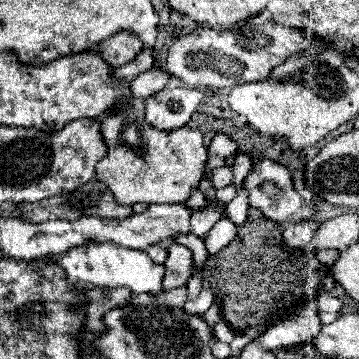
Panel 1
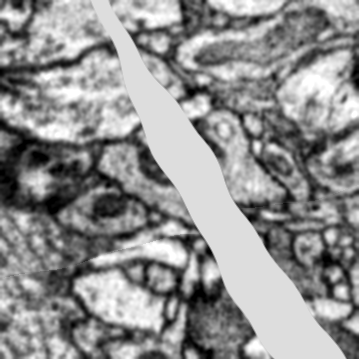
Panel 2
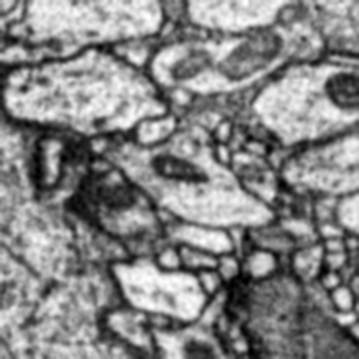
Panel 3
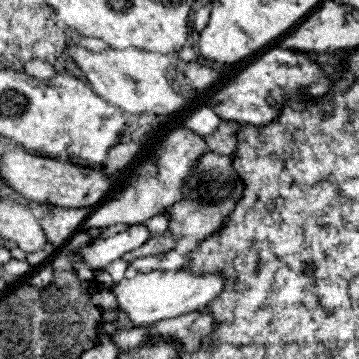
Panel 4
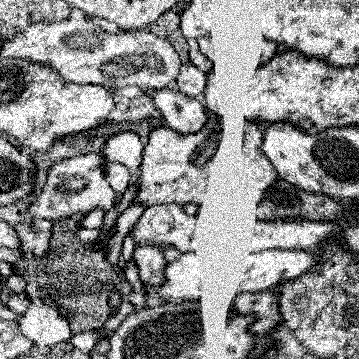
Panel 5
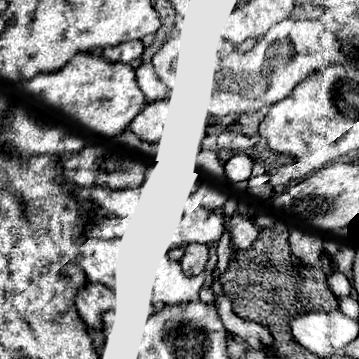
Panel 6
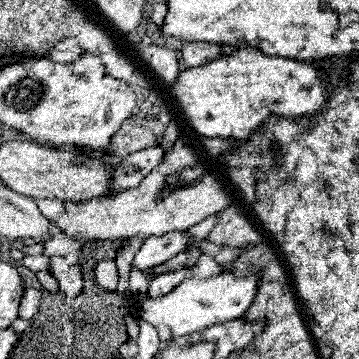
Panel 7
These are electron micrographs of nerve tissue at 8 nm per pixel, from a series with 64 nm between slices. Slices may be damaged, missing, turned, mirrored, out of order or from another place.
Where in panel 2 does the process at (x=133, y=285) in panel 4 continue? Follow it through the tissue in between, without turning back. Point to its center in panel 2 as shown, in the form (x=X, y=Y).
(x=107, y=294)

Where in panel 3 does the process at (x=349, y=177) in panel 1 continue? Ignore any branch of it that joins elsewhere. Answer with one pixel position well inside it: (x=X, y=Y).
(x=354, y=160)

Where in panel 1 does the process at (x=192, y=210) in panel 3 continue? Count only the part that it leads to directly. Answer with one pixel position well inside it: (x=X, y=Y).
(x=159, y=167)

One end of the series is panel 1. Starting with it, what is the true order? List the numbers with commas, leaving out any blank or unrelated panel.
1, 5, 6, 2, 3, 7, 4

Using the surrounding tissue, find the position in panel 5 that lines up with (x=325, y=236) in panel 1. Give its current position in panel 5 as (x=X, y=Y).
(x=10, y=236)

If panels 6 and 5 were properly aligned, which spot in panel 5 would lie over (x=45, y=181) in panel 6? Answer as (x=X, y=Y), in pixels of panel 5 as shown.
(x=346, y=216)

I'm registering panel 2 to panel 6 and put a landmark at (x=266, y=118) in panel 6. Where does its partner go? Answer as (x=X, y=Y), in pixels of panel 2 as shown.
(x=276, y=82)

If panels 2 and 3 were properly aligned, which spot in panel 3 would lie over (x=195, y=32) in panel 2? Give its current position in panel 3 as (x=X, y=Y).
(x=174, y=41)

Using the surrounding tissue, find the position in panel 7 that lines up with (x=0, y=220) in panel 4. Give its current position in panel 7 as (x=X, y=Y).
(x=8, y=216)

